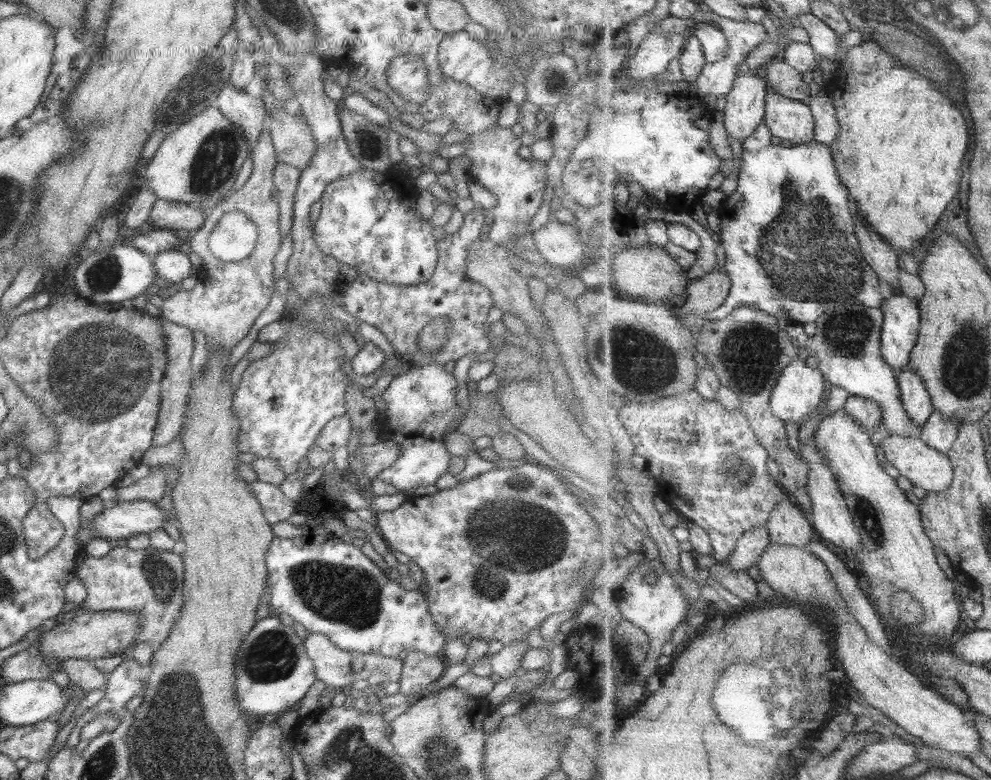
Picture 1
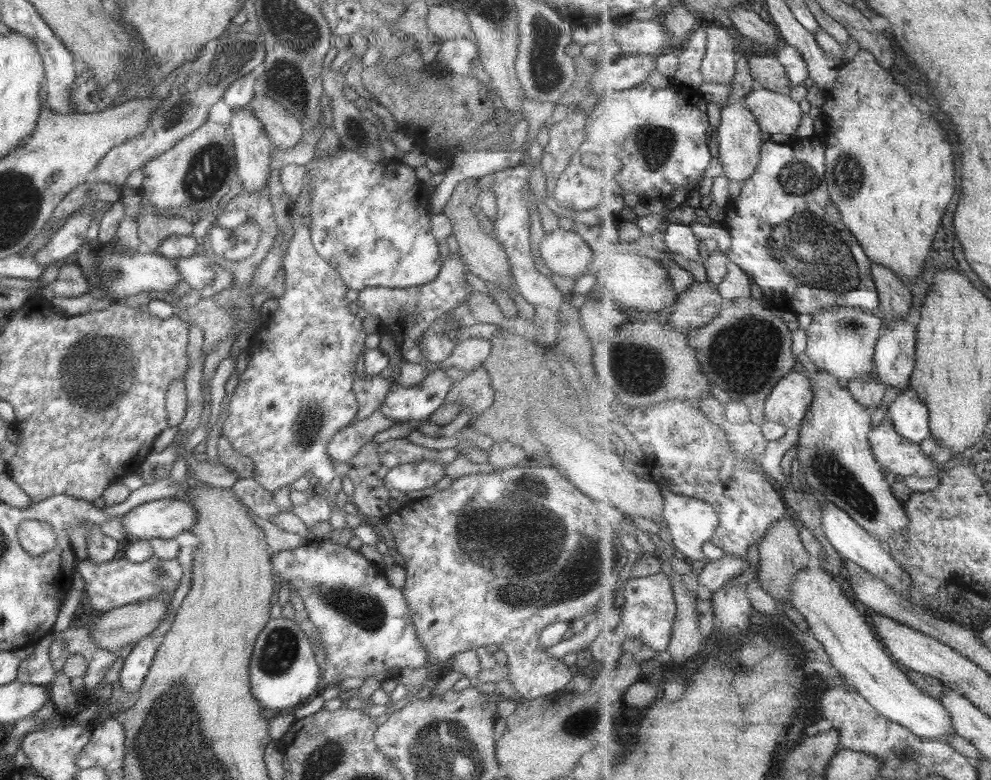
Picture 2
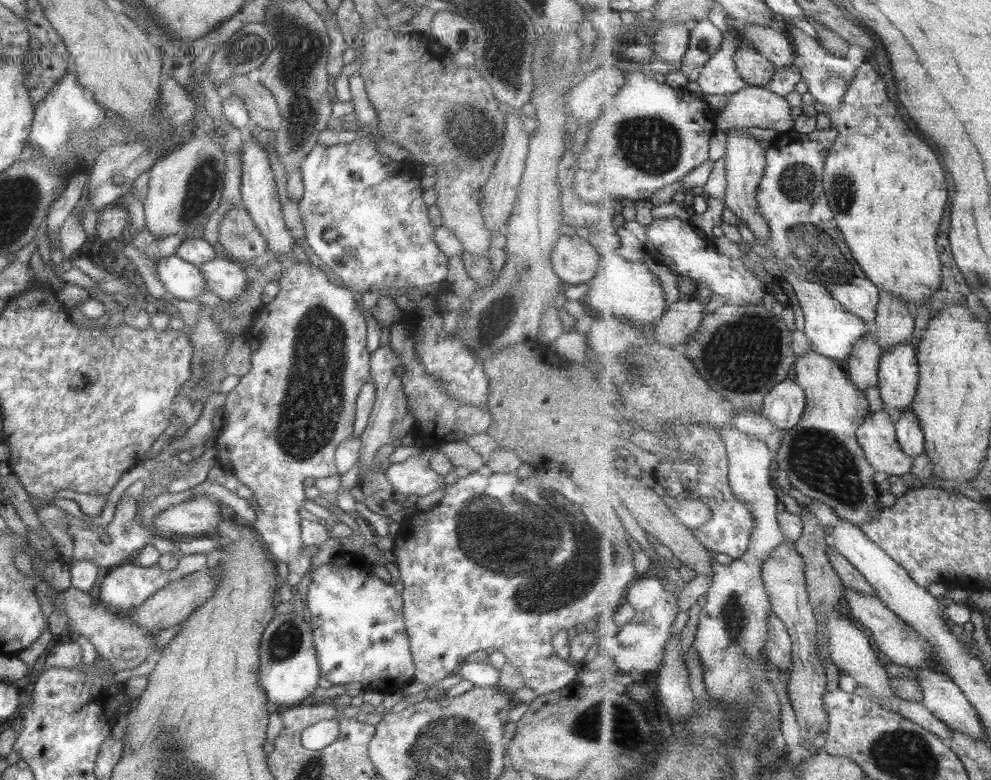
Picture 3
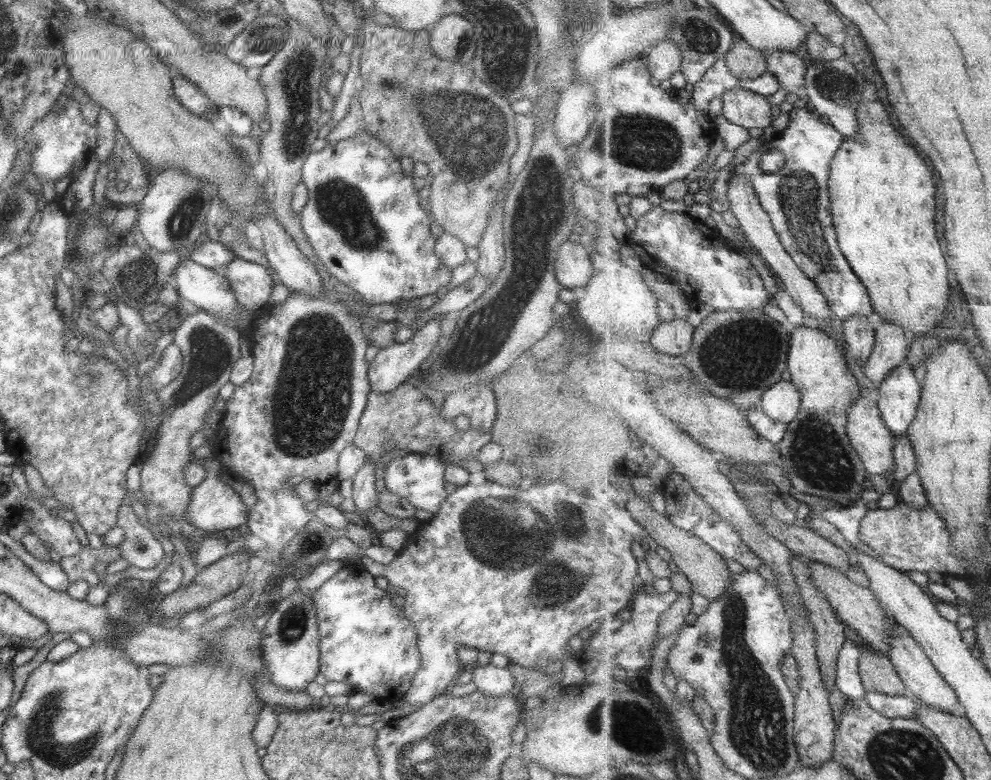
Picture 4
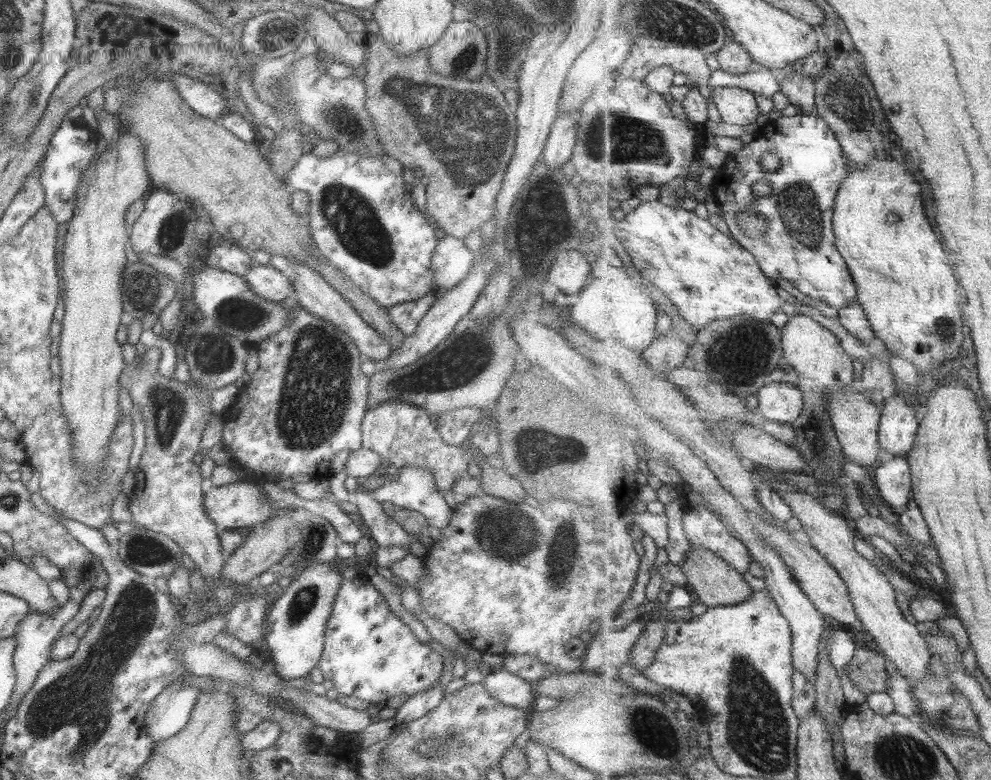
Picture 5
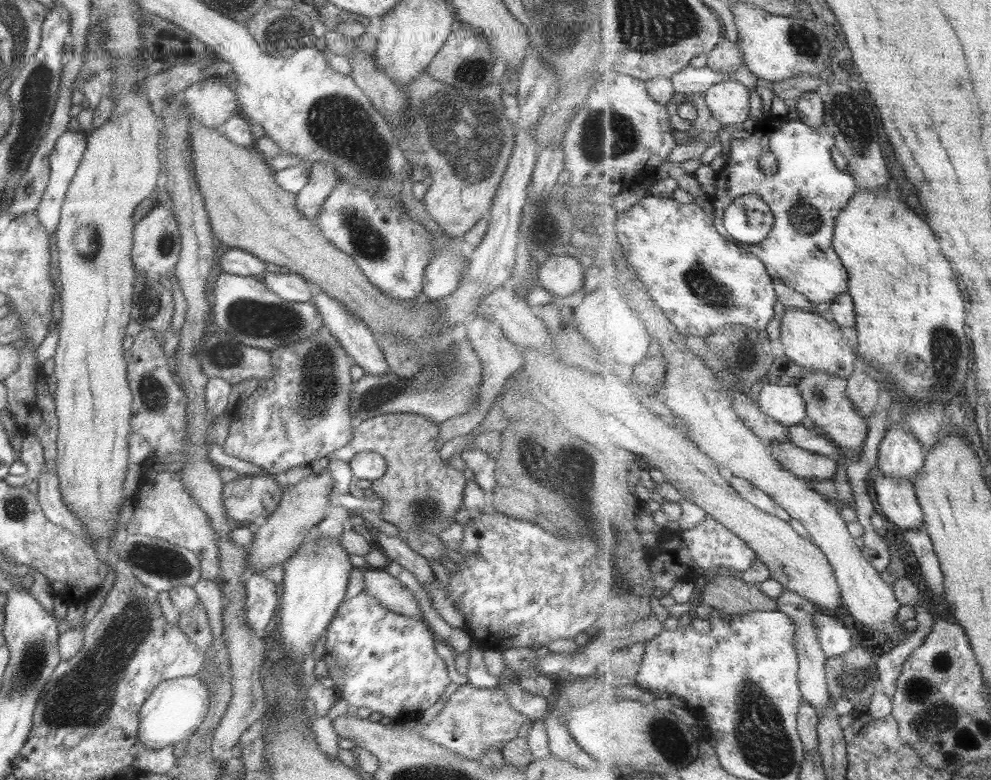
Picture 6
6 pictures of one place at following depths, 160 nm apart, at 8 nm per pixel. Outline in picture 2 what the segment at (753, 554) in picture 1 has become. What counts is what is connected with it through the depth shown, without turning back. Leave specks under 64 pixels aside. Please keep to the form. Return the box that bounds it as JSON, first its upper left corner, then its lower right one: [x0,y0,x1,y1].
[697,553,749,593]

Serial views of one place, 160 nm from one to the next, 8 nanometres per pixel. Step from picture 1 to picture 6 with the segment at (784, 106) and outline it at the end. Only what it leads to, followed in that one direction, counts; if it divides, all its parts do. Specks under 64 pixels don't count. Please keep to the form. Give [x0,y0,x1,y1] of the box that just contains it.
[704,79,750,125]

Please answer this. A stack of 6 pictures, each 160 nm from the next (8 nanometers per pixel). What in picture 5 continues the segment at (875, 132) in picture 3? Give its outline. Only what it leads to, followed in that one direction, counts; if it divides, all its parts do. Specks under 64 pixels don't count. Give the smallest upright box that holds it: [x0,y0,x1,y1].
[834,159,963,372]

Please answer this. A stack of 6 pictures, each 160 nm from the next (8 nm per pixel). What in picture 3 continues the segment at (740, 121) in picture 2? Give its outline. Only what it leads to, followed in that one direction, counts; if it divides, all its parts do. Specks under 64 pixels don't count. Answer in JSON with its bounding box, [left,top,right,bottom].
[724,128,771,241]

